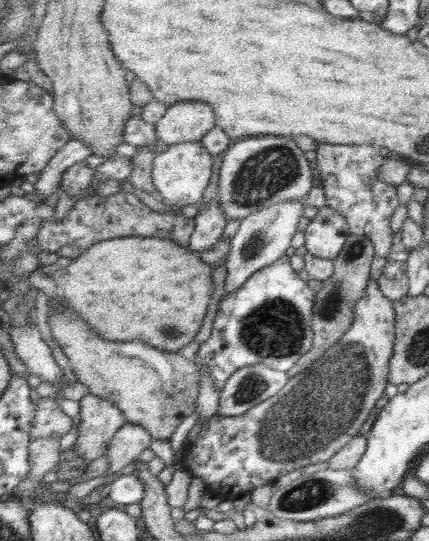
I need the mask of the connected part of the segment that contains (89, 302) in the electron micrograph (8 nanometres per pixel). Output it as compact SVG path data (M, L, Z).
M120 237L95 244L84 256L80 255L72 266L68 265L55 271L53 278L61 293L62 288L66 290L70 306L76 308L76 312L80 312L100 336L124 342L150 340L150 344L154 344L156 348L178 352L194 341L202 330L216 290L215 268L206 264L200 256L191 246L185 247L165 238Z

